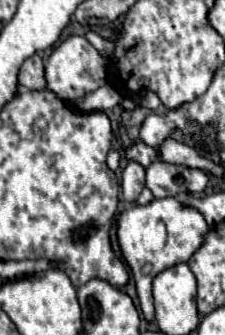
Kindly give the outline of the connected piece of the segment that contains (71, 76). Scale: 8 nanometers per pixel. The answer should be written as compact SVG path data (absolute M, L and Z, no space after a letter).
M72 35L66 41L62 41L52 55L46 61L46 81L48 81L48 89L54 91L56 95L60 95L60 99L64 101L74 101L80 99L92 91L96 91L98 87L108 83L108 67L110 63L100 57L100 53L90 45L90 41L86 37L80 35Z

